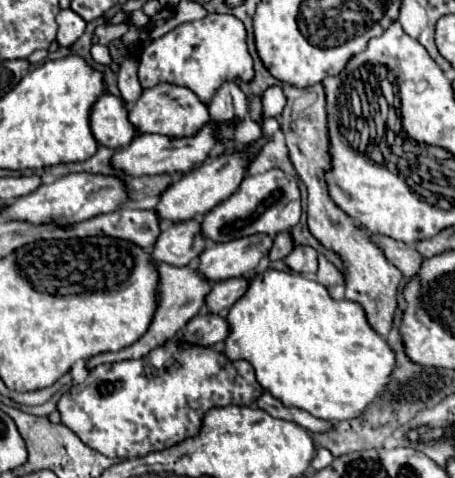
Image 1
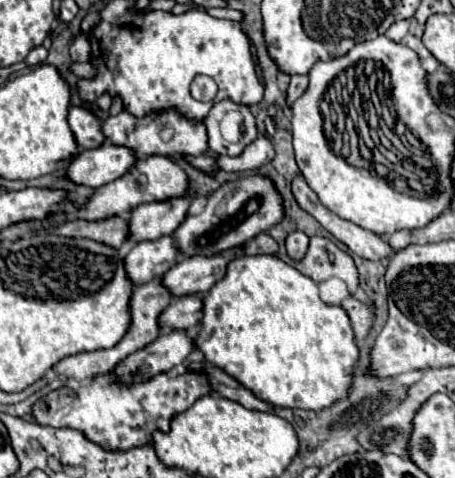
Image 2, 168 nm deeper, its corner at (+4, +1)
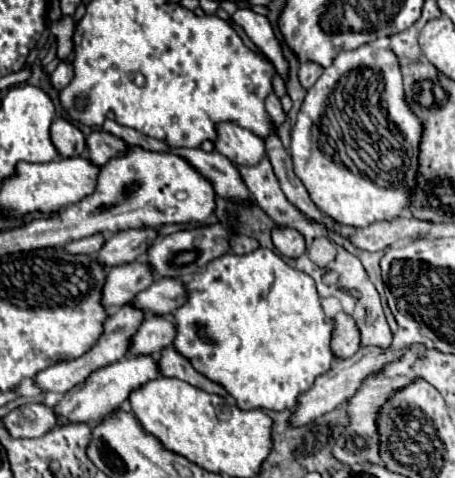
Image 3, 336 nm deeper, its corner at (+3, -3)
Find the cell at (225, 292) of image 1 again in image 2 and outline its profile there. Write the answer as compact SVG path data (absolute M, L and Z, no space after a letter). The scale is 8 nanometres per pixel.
M198 295L174 297L168 309L160 315L160 325L170 325L174 329L186 329L190 337L195 338L200 332L200 321L204 301Z

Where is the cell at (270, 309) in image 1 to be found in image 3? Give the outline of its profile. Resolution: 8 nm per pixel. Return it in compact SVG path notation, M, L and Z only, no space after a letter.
M255 249L247 255L235 255L235 253L229 253L229 255L221 255L221 259L213 259L213 263L207 263L205 271L193 275L193 279L189 283L185 283L185 291L187 291L187 301L177 307L177 311L173 313L173 325L177 329L177 335L175 335L175 341L173 341L173 347L199 371L203 373L207 379L211 379L213 383L219 383L235 401L237 401L237 407L239 409L273 409L273 411L283 411L283 409L293 409L295 403L297 403L297 395L307 391L315 377L325 373L331 363L333 363L333 355L331 355L331 349L329 349L329 341L331 341L331 331L333 331L333 321L327 319L327 315L323 313L321 305L319 305L319 295L317 295L317 289L315 289L315 281L303 273L303 271L297 271L293 267L289 267L279 255L275 255L271 249Z

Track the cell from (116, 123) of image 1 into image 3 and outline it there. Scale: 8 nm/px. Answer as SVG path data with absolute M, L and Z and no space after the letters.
M65 119L51 123L51 141L61 157L79 157L85 153L85 135Z

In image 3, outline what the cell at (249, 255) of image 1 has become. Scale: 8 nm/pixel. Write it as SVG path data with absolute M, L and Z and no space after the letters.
M155 277L153 283L133 299L133 307L141 309L143 313L153 315L171 315L181 303L185 303L183 283L177 279Z

